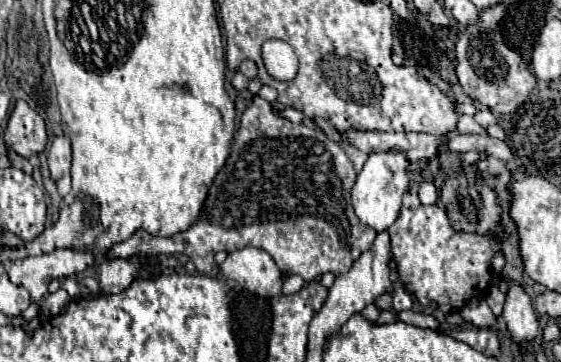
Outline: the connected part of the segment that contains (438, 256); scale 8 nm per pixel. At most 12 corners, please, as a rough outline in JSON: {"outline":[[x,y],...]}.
{"outline":[[437,204],[389,226],[399,282],[443,314],[483,298],[493,244]]}

